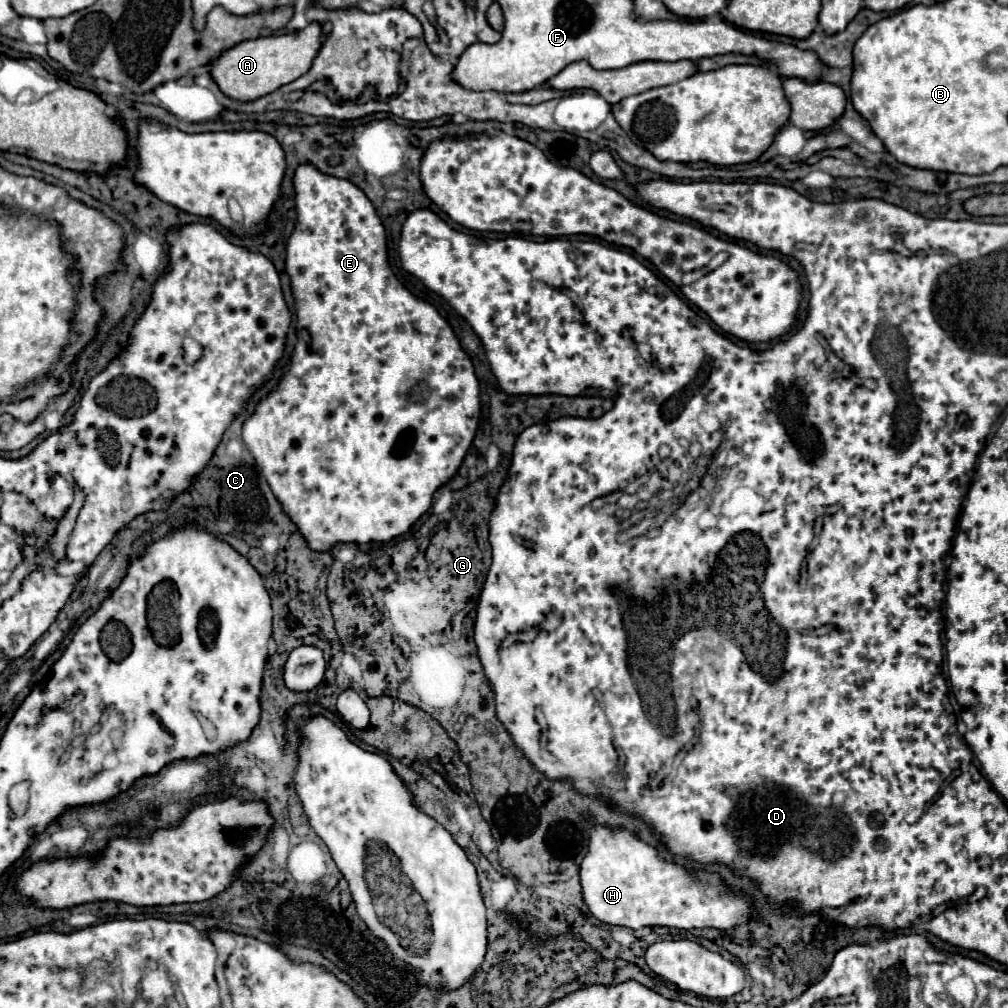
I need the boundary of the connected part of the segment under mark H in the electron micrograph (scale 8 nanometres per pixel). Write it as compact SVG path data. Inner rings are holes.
M592 826L590 832L592 832L590 850L588 850L588 856L580 864L580 884L582 884L584 904L588 906L594 918L606 924L618 924L618 926L628 926L628 928L670 926L670 928L684 928L684 930L706 928L706 926L726 930L750 918L752 914L750 904L734 890L728 890L718 876L706 874L706 872L688 874L682 866L674 862L664 862L662 858L658 858L658 852L652 846L646 846L628 830Z

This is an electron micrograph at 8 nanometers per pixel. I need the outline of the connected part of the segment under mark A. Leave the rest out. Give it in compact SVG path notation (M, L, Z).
M314 22L308 24L304 30L292 34L246 40L236 44L234 48L224 50L218 58L214 58L210 62L210 74L222 90L222 94L226 94L228 98L238 102L254 102L306 74L320 50L320 38L322 28Z

